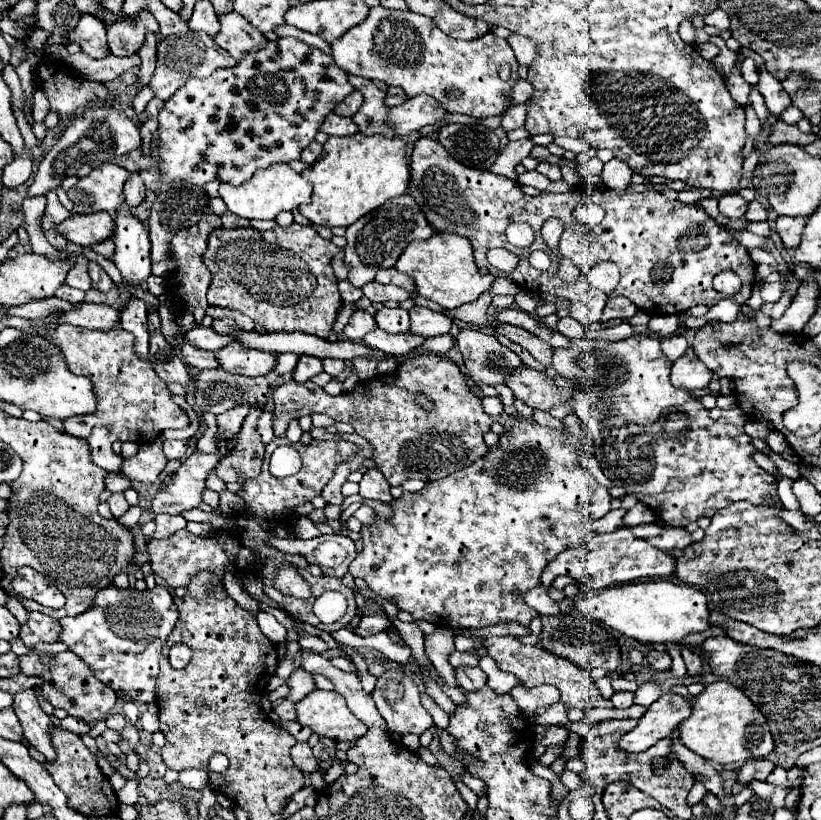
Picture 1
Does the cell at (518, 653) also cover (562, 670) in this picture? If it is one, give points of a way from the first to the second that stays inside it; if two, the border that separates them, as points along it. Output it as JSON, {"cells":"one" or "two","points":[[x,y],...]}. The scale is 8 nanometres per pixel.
{"cells":"one","points":[[539,662]]}

